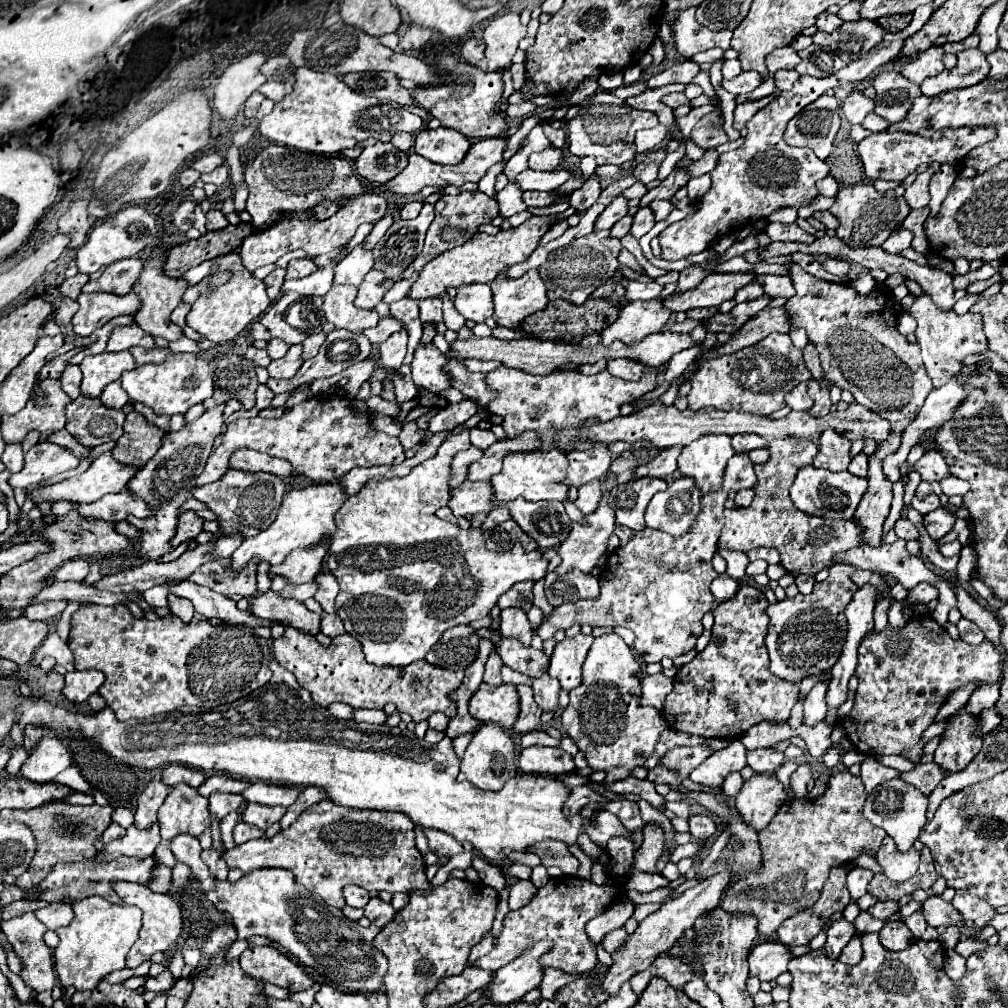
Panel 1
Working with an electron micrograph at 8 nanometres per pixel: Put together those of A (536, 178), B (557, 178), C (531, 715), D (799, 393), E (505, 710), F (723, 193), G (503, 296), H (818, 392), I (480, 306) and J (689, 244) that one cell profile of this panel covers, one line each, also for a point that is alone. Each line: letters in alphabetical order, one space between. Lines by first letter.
A B
C
D
E
F J
G
H
I

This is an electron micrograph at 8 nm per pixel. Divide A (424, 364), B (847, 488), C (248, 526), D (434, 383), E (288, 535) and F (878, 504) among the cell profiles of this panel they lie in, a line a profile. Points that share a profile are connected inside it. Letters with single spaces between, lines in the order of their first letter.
A D
B
C
E
F

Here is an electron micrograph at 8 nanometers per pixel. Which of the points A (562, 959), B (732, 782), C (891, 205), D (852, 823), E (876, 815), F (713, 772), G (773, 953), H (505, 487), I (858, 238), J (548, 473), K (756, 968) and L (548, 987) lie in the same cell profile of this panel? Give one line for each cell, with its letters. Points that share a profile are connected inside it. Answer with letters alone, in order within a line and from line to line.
A
B
C I
D
E
F
G K
H J
L

